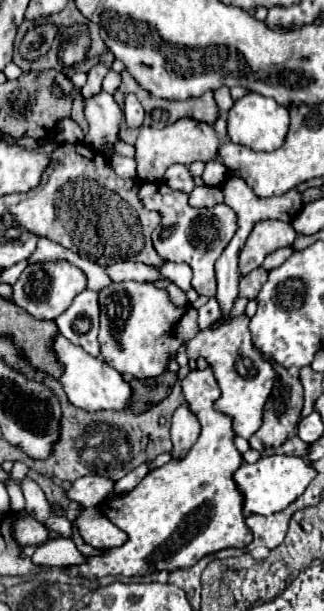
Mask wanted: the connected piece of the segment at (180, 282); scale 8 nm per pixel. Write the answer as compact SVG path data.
M167 263L167 265L161 267L161 273L167 279L171 279L183 291L187 291L191 287L193 273L191 273L191 267L187 263Z

